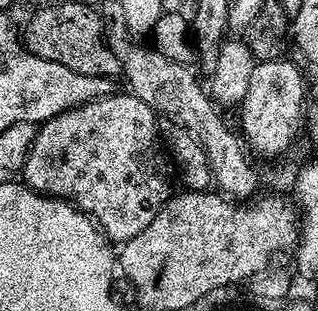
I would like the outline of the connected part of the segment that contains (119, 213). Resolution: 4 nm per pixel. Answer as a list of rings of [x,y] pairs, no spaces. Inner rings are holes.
[[[133,94],[118,95],[100,96],[97,100],[60,112],[51,120],[43,120],[34,133],[34,141],[20,173],[21,179],[35,192],[59,196],[81,208],[111,242],[125,242],[140,234],[168,199],[166,164],[162,161],[164,144],[160,132],[158,136],[159,117],[153,108],[140,102],[140,98]]]

